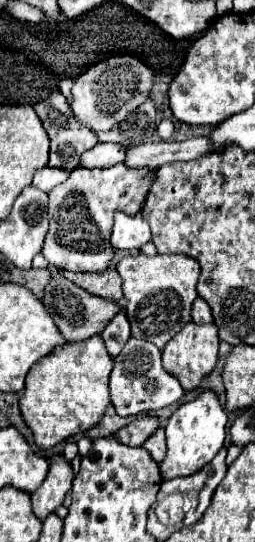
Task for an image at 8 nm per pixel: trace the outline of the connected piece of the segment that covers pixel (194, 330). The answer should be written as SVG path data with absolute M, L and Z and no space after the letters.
M186 324L162 350L162 366L180 380L184 390L192 390L200 384L200 380L212 372L218 358L218 328L216 324Z

